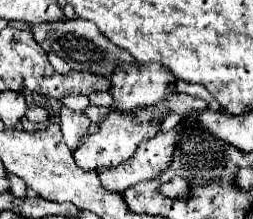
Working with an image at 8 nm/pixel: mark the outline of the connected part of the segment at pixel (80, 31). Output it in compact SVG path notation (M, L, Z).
M75 18L75 20L61 20L61 22L47 22L47 24L37 24L31 26L33 28L33 36L37 40L37 44L45 50L45 52L55 52L57 56L61 56L73 70L81 70L81 72L91 72L91 74L101 74L101 76L111 76L111 72L117 68L117 62L129 62L129 64L137 64L133 60L133 56L127 50L117 48L115 44L111 44L97 28L95 24Z

